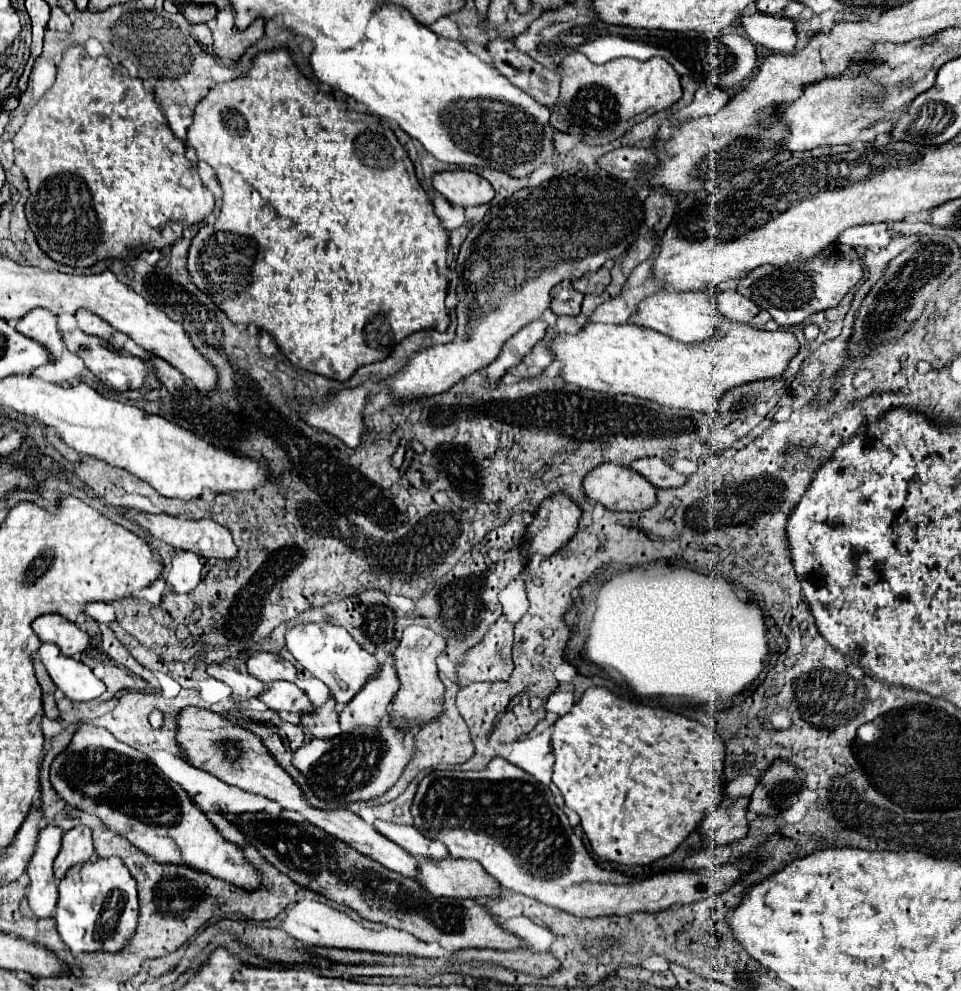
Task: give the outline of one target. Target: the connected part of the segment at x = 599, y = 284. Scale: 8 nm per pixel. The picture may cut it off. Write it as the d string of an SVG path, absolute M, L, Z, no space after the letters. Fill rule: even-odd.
M599 268L597 272L593 274L587 274L585 278L581 280L575 280L573 282L573 288L581 294L601 294L611 282L611 274L607 268Z

